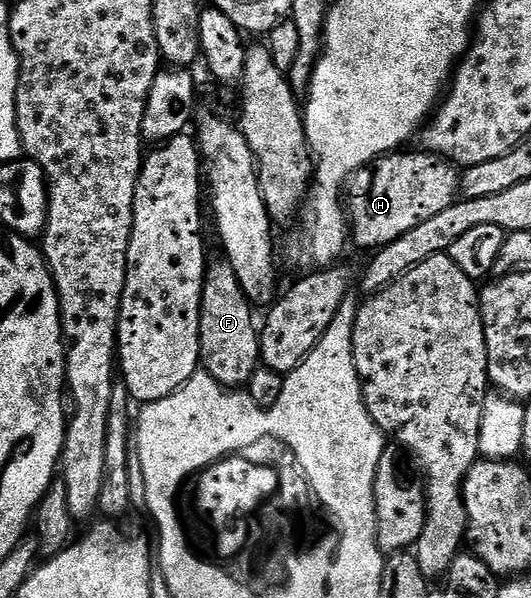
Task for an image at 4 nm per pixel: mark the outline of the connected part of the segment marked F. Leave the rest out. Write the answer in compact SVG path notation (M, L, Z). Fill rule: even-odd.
M218 257L205 269L203 297L199 313L200 366L204 374L215 377L219 385L230 389L244 388L261 363L261 336L258 324L253 324L254 304L243 293L239 277L228 259Z

